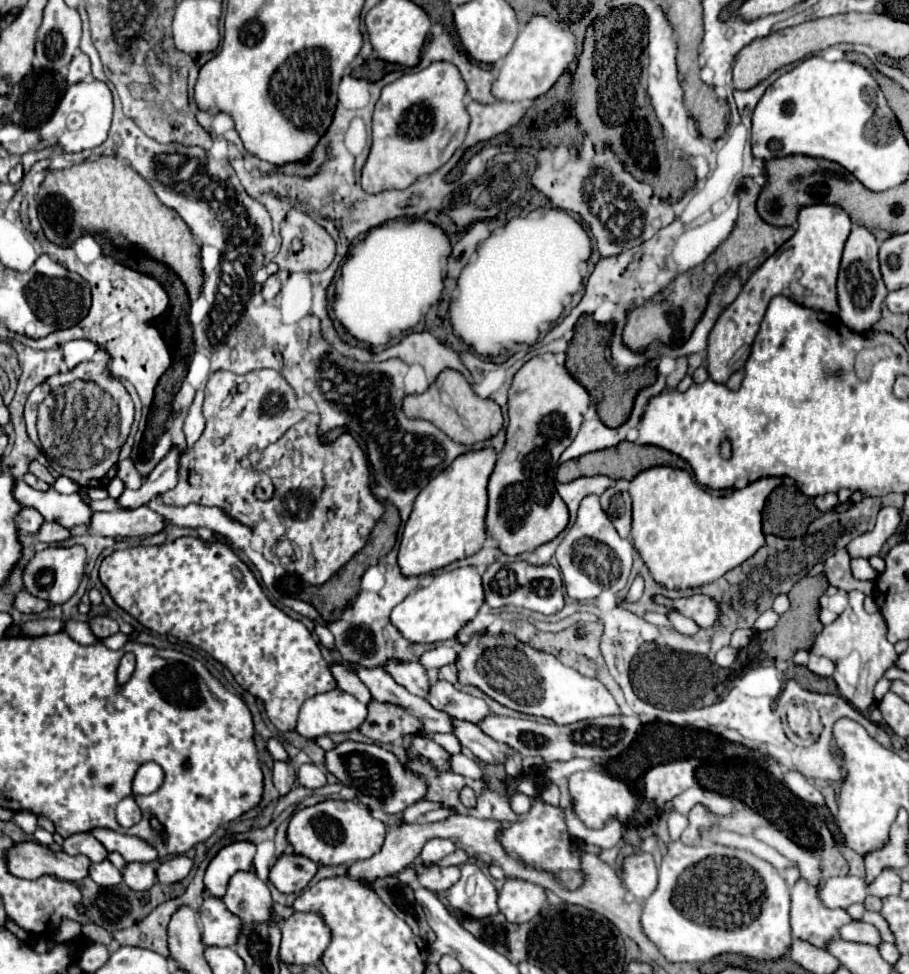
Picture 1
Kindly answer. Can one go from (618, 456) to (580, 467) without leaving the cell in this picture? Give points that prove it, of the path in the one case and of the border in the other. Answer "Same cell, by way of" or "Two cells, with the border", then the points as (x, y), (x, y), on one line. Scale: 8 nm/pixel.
Same cell, by way of (599, 459)

